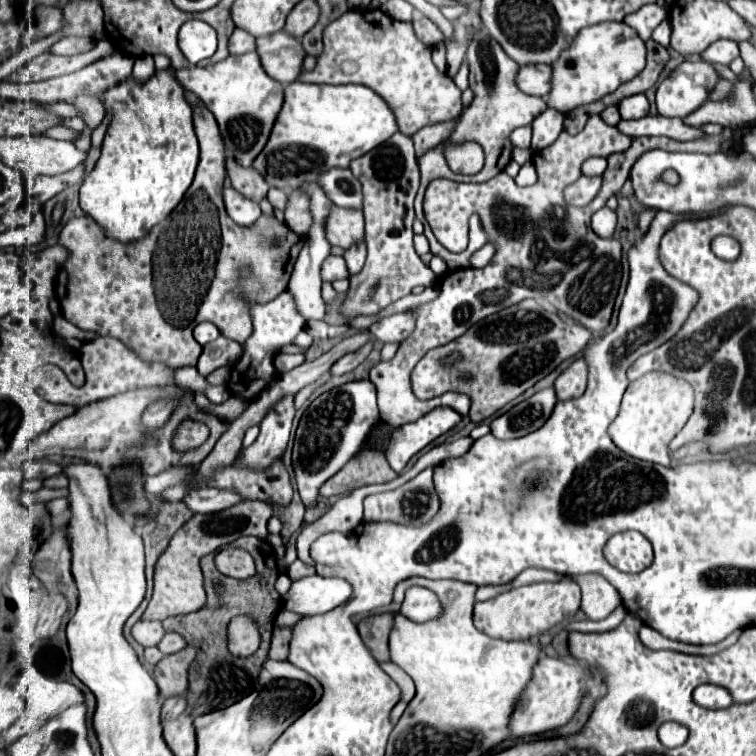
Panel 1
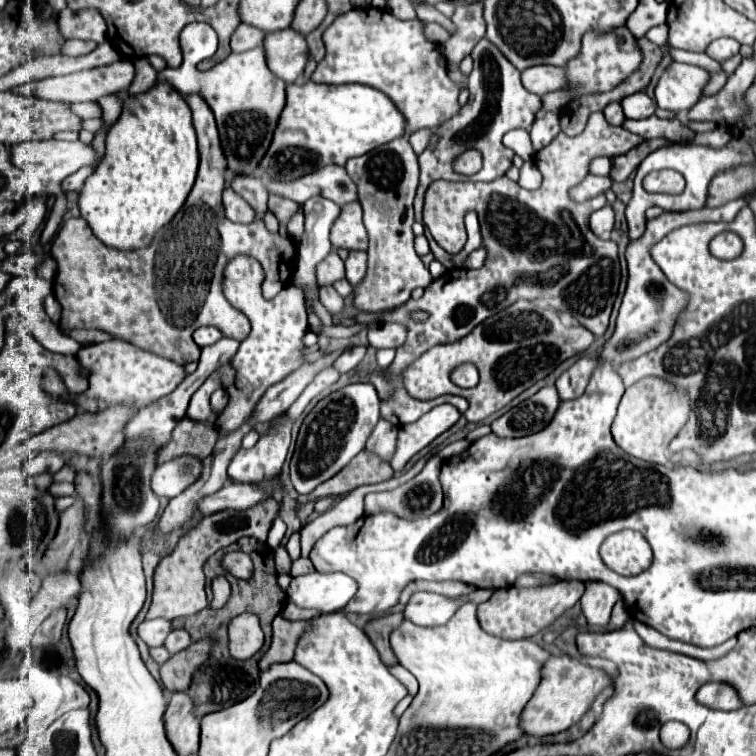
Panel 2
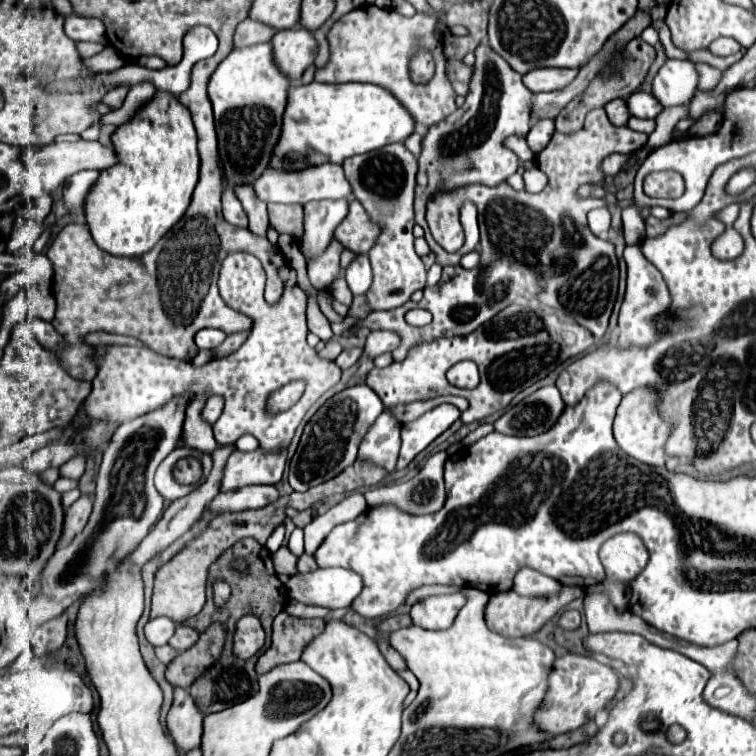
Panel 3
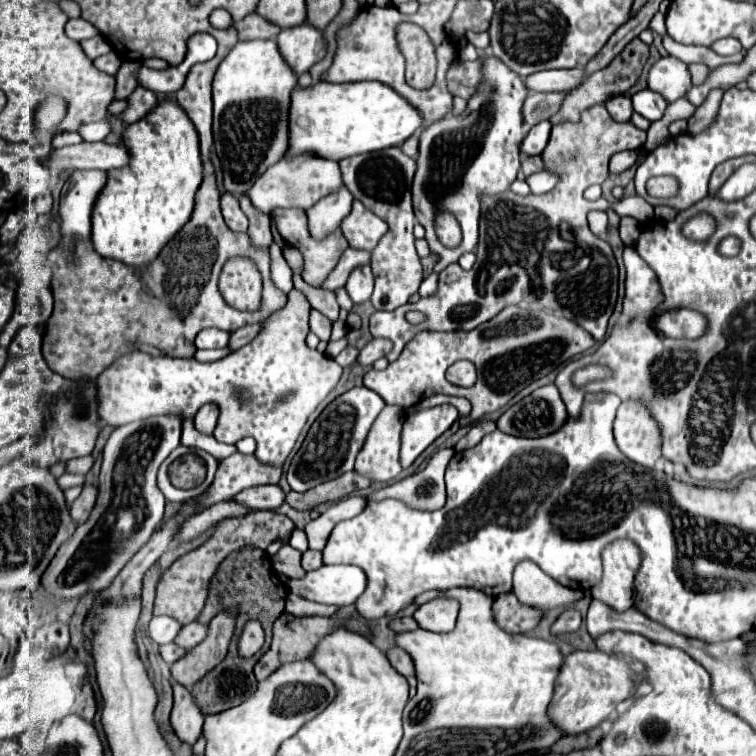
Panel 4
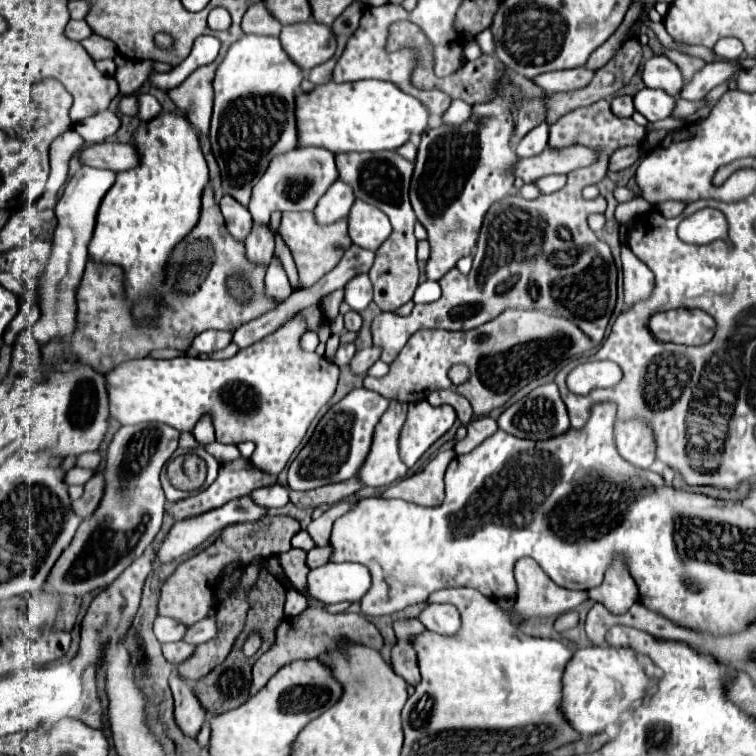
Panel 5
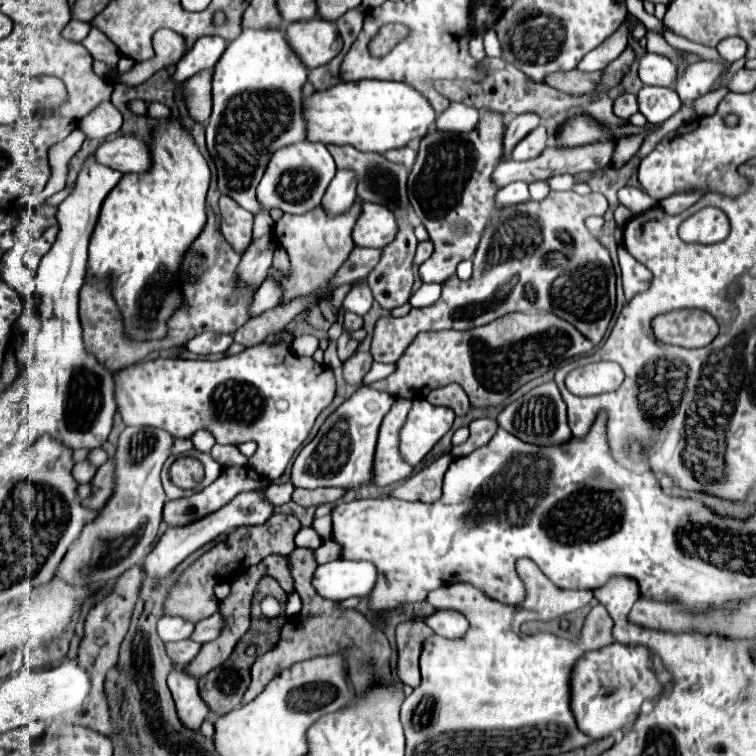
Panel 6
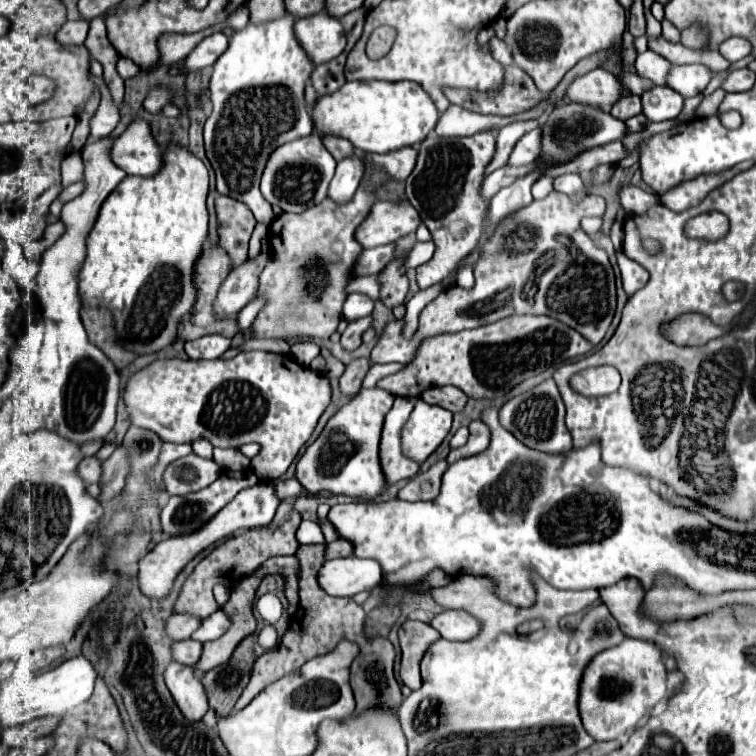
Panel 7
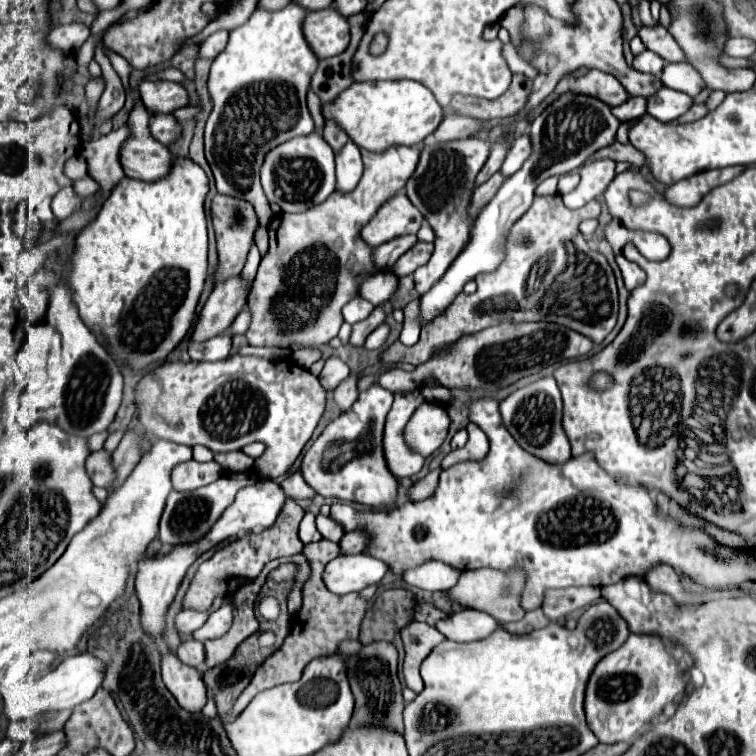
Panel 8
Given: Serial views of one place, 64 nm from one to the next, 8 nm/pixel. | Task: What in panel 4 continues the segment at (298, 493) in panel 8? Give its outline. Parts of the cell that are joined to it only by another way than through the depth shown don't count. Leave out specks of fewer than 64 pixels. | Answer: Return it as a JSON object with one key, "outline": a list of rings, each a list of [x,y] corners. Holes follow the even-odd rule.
{"outline":[[[278,484],[276,486],[258,486],[258,488],[250,488],[250,490],[242,492],[242,496],[234,496],[234,500],[242,502],[242,504],[250,504],[250,508],[254,508],[254,510],[274,510],[284,504],[286,494]]]}

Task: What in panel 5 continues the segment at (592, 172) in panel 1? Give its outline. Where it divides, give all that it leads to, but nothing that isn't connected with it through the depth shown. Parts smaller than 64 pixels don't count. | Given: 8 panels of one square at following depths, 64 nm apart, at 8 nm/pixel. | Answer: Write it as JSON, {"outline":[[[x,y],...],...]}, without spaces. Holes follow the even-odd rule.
{"outline":[[[624,146],[624,148],[618,148],[618,150],[612,152],[610,168],[614,172],[618,172],[618,170],[624,170],[624,168],[632,166],[636,160],[638,160],[636,158],[636,146]]]}

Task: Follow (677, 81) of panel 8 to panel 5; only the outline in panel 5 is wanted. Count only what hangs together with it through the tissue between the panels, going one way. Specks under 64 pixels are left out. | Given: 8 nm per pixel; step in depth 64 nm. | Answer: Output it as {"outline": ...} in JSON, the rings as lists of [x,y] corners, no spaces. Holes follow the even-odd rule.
{"outline":[[[712,62],[712,64],[706,64],[702,70],[698,70],[694,74],[694,78],[690,82],[686,82],[682,86],[680,98],[684,98],[684,100],[702,100],[702,98],[706,98],[706,94],[714,86],[722,84],[736,70],[738,70],[738,66],[736,64],[728,64],[728,62]]]}

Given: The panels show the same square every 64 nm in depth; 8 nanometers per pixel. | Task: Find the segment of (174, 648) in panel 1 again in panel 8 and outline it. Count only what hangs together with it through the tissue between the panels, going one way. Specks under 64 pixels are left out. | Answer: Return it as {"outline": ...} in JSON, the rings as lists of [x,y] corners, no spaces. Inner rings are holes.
{"outline":[[[226,600],[214,614],[210,614],[206,624],[202,628],[198,628],[192,636],[200,642],[210,640],[210,638],[220,638],[222,634],[228,632],[230,624],[232,624],[232,614],[234,614],[234,604]]]}

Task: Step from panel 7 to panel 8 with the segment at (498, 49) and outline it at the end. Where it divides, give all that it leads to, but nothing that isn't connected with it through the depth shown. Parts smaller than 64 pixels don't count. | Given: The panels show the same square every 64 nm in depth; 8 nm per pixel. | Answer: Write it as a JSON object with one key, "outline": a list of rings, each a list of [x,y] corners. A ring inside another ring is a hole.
{"outline":[[[512,44],[504,46],[504,56],[514,74],[522,74],[522,76],[526,74],[530,80],[534,80],[538,76],[538,68],[534,68],[532,64],[524,64],[524,58],[516,52],[516,48]]]}

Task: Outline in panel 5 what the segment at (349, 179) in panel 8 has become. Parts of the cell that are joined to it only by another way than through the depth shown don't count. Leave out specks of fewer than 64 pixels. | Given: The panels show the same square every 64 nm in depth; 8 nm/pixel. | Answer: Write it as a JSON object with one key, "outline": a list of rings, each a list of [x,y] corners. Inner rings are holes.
{"outline":[[[338,178],[338,180],[328,188],[328,192],[320,198],[318,206],[314,208],[316,220],[318,220],[320,224],[332,224],[332,222],[348,216],[354,200],[356,200],[356,198],[354,198],[352,186],[346,184],[342,178]]]}

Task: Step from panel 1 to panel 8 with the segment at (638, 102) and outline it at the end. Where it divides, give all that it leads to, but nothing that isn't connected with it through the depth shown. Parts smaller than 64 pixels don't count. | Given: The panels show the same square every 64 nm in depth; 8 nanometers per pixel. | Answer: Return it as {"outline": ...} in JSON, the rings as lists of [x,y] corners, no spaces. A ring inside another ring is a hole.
{"outline":[[[660,88],[660,92],[656,92],[656,96],[648,98],[648,114],[652,114],[656,120],[662,120],[662,122],[680,118],[692,106],[694,106],[692,96],[672,90],[672,88]]]}

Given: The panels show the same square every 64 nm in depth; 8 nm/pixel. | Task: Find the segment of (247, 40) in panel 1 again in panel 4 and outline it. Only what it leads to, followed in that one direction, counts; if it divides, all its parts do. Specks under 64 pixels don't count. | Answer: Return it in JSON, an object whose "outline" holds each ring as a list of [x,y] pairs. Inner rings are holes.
{"outline":[[[250,12],[244,20],[234,24],[238,28],[240,40],[254,40],[254,38],[276,38],[280,28],[270,20],[262,18],[258,12]]]}

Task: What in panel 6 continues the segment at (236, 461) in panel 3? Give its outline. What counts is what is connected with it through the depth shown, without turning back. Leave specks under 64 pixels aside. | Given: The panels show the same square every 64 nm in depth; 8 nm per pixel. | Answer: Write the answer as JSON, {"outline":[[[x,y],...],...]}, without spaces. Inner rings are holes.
{"outline":[[[232,466],[232,468],[224,468],[220,472],[220,476],[204,490],[188,496],[188,498],[178,498],[178,500],[168,500],[164,504],[164,522],[174,528],[174,526],[188,526],[192,522],[202,520],[204,516],[216,512],[218,508],[222,508],[224,504],[228,504],[236,494],[240,492],[248,492],[248,490],[258,490],[264,488],[266,482],[262,476],[258,476],[250,466]]]}

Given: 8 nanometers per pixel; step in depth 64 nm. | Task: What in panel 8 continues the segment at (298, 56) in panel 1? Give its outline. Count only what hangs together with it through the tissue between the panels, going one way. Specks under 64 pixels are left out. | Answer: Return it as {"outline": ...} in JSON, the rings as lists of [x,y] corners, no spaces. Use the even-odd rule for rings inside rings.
{"outline":[[[336,8],[308,12],[304,32],[306,40],[310,40],[310,48],[314,48],[314,54],[320,60],[344,52],[350,44],[348,18],[342,16]]]}

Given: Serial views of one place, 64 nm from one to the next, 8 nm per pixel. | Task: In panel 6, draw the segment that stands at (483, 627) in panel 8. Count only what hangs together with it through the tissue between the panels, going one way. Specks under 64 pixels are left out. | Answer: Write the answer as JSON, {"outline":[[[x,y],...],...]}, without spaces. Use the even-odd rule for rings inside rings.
{"outline":[[[438,610],[432,616],[428,616],[424,622],[438,636],[444,636],[444,638],[462,638],[462,636],[466,636],[466,632],[470,628],[464,614],[460,614],[456,610]]]}

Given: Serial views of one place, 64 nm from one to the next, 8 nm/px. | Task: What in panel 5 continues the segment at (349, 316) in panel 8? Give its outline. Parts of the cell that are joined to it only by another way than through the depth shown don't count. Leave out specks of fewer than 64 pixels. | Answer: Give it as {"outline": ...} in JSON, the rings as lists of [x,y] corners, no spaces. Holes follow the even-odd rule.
{"outline":[[[356,276],[350,284],[346,284],[346,298],[344,302],[354,310],[354,312],[362,312],[368,308],[368,304],[372,302],[372,284],[368,276]]]}

